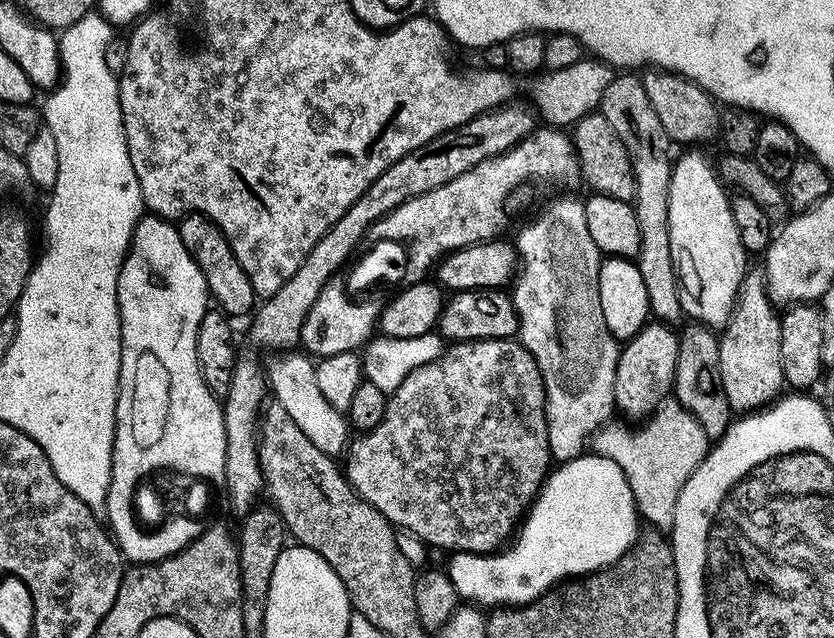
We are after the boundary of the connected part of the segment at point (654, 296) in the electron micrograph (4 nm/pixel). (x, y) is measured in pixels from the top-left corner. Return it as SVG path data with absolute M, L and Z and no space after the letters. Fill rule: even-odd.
M636 74L613 75L606 94L598 109L623 137L628 155L632 158L632 173L636 183L634 207L642 234L640 255L635 261L646 286L648 311L657 321L673 326L685 319L684 307L680 301L680 283L676 277L674 258L670 254L670 210L668 209L668 187L672 181L673 161L668 160L670 141L662 122L650 104L643 79Z

